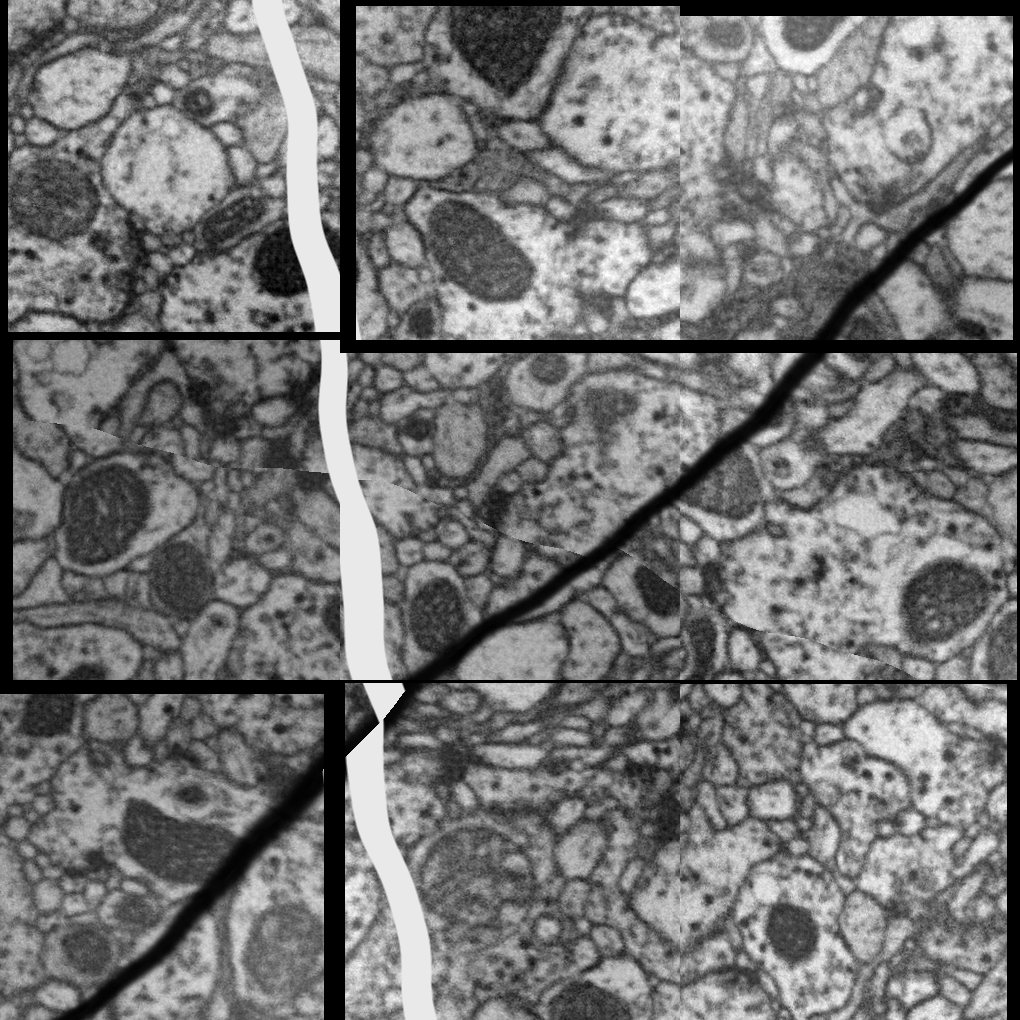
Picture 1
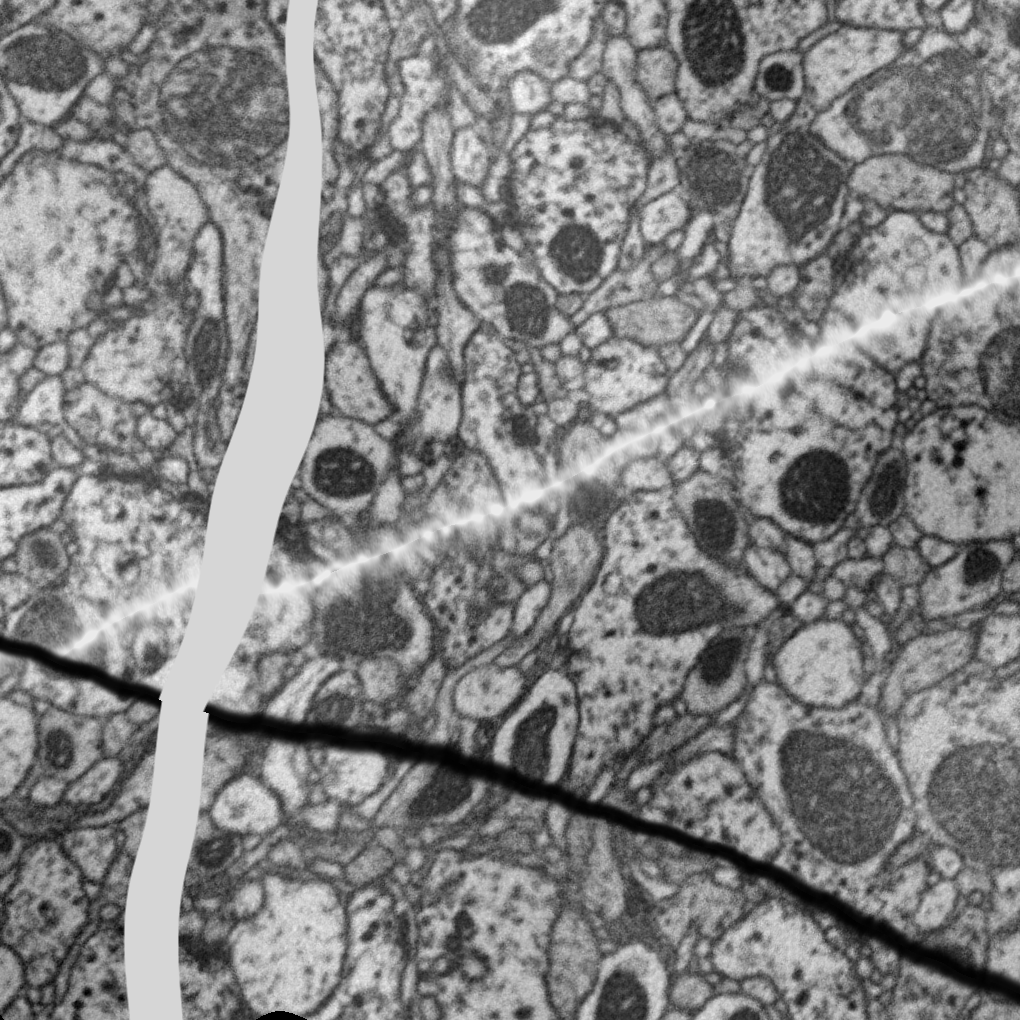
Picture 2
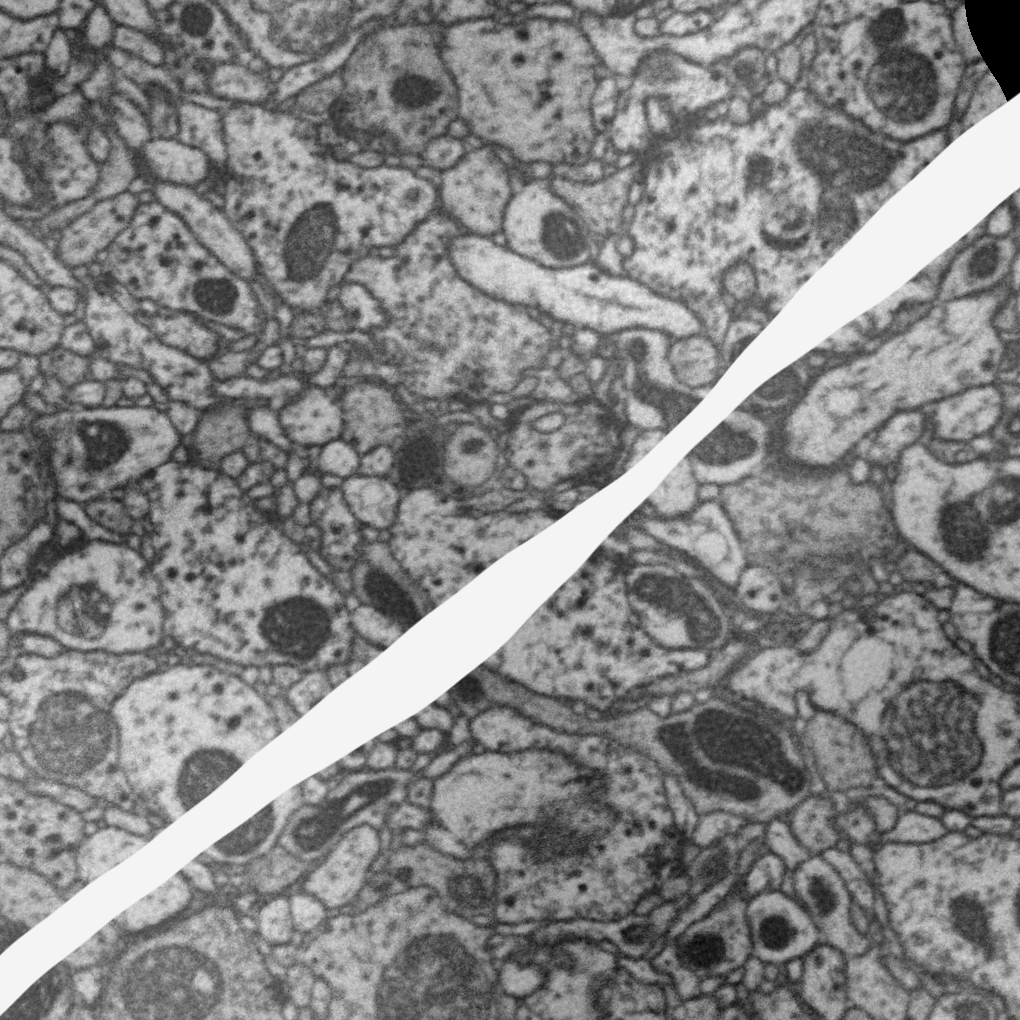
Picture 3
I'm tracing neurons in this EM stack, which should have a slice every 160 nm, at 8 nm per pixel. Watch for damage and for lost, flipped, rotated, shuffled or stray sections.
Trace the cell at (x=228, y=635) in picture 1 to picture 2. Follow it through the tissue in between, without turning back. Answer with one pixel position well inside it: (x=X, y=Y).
(x=636, y=107)

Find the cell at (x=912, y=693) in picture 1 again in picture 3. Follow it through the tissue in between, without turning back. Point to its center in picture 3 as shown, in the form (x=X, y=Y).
(x=744, y=69)

